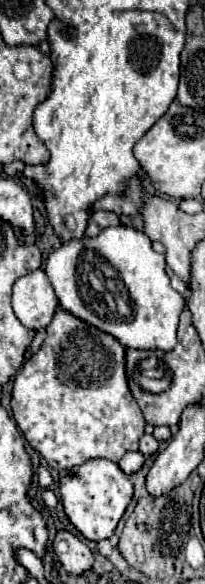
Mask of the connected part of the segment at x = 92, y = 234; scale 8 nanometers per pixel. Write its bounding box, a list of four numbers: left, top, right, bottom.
[86,210,120,238]

